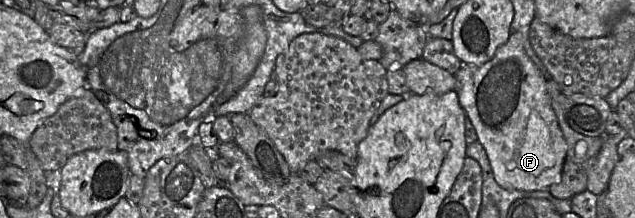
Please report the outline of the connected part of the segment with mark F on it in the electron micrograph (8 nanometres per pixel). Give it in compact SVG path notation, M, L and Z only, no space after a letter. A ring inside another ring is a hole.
M511 32L509 39L486 63L463 64L454 75L459 103L486 150L496 182L505 189L523 191L549 190L552 184L559 182L567 155L567 142L551 105L547 80L526 54L520 34Z

